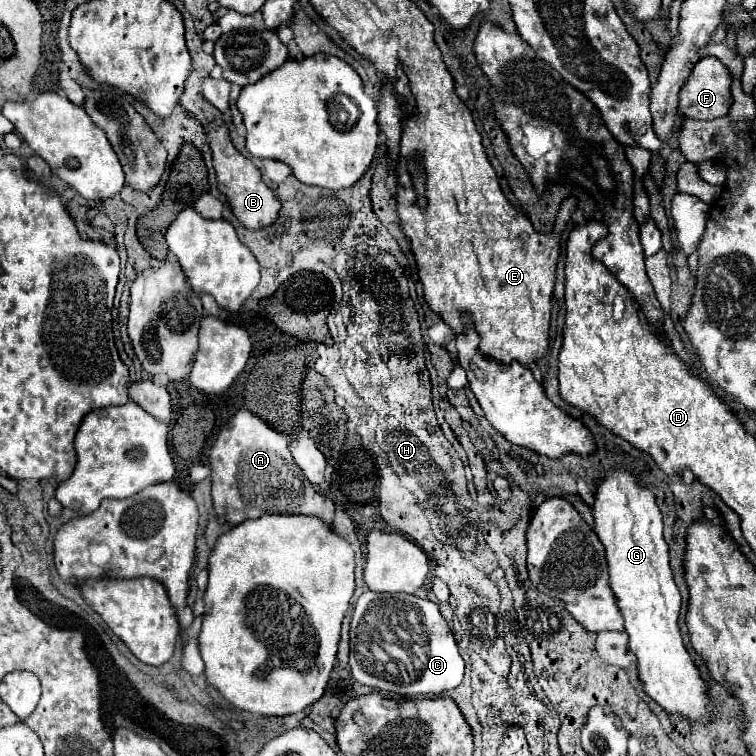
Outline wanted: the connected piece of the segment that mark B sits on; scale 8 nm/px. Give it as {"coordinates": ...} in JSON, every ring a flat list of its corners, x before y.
{"coordinates":[[214,123,208,125,208,145,210,145,212,157,214,157,218,189,220,189,220,193,224,193,228,197,230,209,236,215,236,219,246,229,262,229,262,227,272,225,280,213,280,201,276,199,274,191,262,181,258,167,236,151,236,147,230,141,228,127,224,123,222,125,214,125]]}

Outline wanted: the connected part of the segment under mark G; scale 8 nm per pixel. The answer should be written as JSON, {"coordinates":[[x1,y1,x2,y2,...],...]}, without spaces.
{"coordinates":[[608,471,594,493,594,523,596,535,606,547,606,561,610,571,610,587,616,597,616,605,624,617,624,627,630,637,630,651,638,657,638,681,644,693,656,701,666,713,686,717,690,723,708,725,714,721,714,703,708,695,708,683,702,679,698,667,694,665,690,653,686,651,678,627,682,597,672,579,672,569,668,565,668,545,662,537,662,513,650,489,638,485,638,481,628,471]]}

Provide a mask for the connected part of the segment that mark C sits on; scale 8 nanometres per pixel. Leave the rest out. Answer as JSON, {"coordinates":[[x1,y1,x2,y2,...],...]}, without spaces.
{"coordinates":[[364,591,356,605,350,623,350,667,352,677,362,685,374,687,384,693,398,693,402,697,426,697,450,691,462,683,464,677,464,659,458,653,456,639,440,615,436,603,420,599,406,593,374,593]]}

